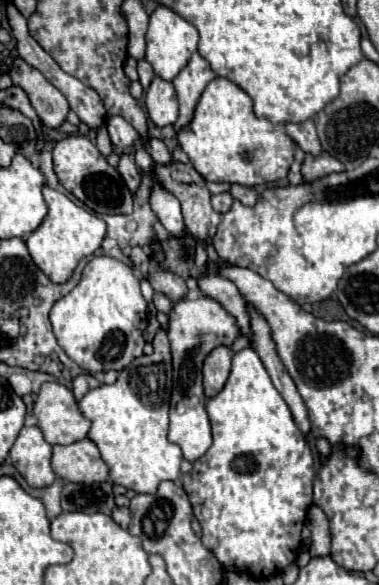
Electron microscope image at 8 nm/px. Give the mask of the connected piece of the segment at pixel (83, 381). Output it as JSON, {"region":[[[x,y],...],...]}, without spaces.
{"region":[[[80,374],[80,376],[76,376],[76,380],[74,380],[74,388],[72,388],[74,398],[80,400],[88,390],[98,388],[98,386],[100,386],[100,382],[98,382],[92,374]]]}

